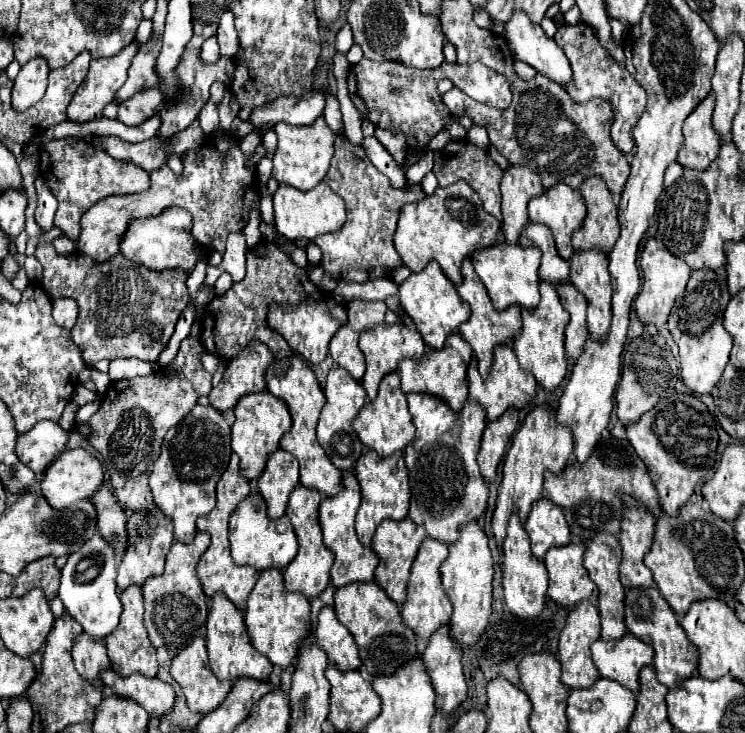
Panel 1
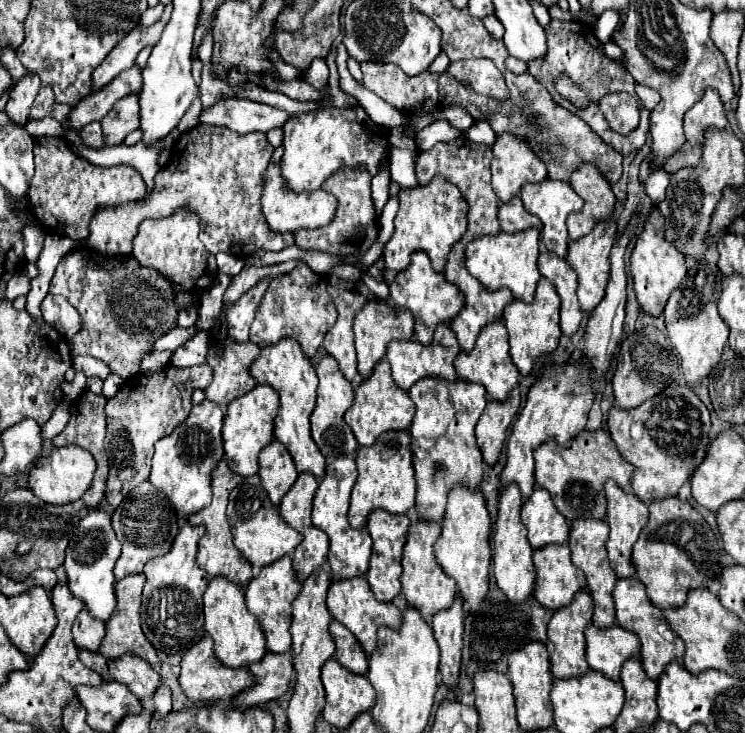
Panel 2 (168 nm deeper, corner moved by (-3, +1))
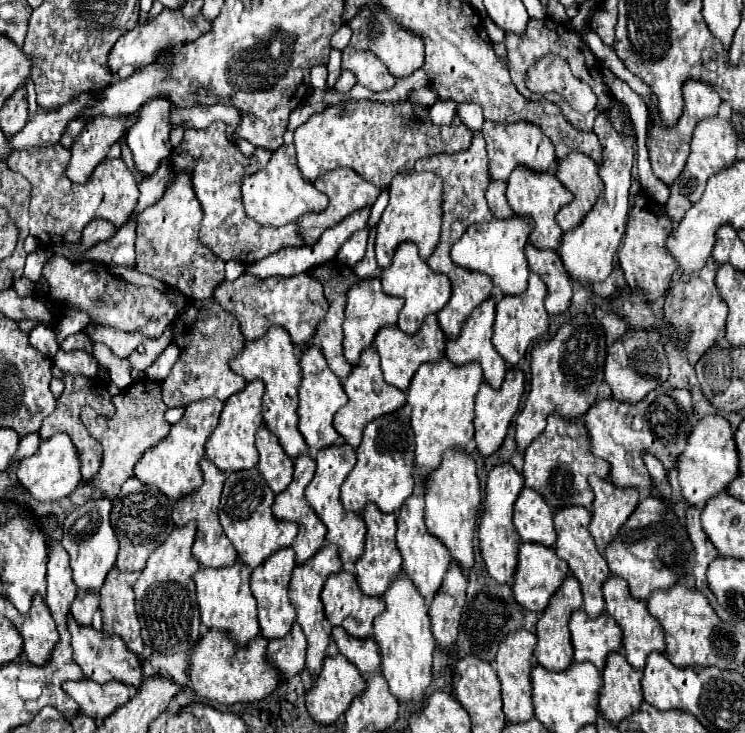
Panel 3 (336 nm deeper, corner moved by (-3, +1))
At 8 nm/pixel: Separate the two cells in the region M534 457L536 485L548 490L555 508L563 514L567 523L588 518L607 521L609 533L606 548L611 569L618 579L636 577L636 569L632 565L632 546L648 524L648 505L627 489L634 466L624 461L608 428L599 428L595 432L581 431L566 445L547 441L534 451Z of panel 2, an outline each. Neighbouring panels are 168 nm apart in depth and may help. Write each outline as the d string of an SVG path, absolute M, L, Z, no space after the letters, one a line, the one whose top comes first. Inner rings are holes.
M599 428L595 432L581 431L566 445L547 441L534 451L534 457L536 485L548 490L555 508L570 524L575 519L594 518L606 521L607 498L604 482L613 480L619 487L627 489L634 473L634 466L624 461L616 449L608 428Z
M613 480L604 482L604 493L607 498L607 540L608 562L618 579L636 577L636 569L632 565L632 546L639 539L640 531L648 524L648 505L637 498L629 489L623 489Z

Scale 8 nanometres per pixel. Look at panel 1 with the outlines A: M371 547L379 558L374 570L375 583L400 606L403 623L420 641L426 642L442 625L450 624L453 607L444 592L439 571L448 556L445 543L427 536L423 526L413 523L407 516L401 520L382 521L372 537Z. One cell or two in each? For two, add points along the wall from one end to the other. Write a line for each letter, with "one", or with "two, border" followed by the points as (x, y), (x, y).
A: two, border (426, 535), (419, 544), (415, 557), (411, 562), (405, 587), (406, 592), (400, 607)

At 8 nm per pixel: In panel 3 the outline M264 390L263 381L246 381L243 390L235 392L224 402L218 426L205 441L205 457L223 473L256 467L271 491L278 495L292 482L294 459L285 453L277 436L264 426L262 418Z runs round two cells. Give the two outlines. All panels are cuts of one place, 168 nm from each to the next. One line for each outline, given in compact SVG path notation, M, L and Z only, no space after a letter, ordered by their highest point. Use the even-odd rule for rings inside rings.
M246 381L245 387L232 394L220 414L218 426L205 441L205 457L223 473L225 471L250 470L258 463L258 450L255 446L257 429L264 425L262 418L262 398L265 390L263 381Z
M264 425L257 429L255 446L258 450L256 468L271 491L278 495L292 482L294 459L285 453L277 436Z

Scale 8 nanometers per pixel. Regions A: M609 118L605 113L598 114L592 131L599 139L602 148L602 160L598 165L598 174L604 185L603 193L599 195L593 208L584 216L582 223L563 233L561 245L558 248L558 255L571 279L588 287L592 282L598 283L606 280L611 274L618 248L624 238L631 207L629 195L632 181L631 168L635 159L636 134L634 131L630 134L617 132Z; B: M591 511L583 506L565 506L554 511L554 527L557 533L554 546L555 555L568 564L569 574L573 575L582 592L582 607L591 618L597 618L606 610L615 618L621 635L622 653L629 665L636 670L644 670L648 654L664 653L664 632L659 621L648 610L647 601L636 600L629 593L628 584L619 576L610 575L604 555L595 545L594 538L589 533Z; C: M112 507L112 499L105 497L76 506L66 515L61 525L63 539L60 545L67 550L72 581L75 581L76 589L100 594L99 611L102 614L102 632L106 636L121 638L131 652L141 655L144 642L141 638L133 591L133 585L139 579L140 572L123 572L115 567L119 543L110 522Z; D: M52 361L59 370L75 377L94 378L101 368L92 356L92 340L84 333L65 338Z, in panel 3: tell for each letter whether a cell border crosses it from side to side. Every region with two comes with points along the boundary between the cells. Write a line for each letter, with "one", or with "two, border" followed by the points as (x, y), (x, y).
A: one
B: two, border (610, 575), (601, 586), (604, 601), (603, 607), (605, 609)
C: two, border (114, 566), (106, 574), (105, 580), (98, 592)
D: two, border (59, 349), (64, 351), (83, 349), (91, 353)

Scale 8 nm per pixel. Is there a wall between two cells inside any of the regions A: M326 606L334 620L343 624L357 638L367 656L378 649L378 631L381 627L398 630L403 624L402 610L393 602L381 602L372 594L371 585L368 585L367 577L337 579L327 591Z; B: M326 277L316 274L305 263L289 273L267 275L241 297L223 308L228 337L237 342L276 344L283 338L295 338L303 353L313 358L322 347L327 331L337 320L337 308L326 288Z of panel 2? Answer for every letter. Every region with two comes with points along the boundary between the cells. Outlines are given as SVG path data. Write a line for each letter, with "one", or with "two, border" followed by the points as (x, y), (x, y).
A: one
B: two, border (286, 274), (275, 278), (266, 287), (249, 326), (250, 340)

